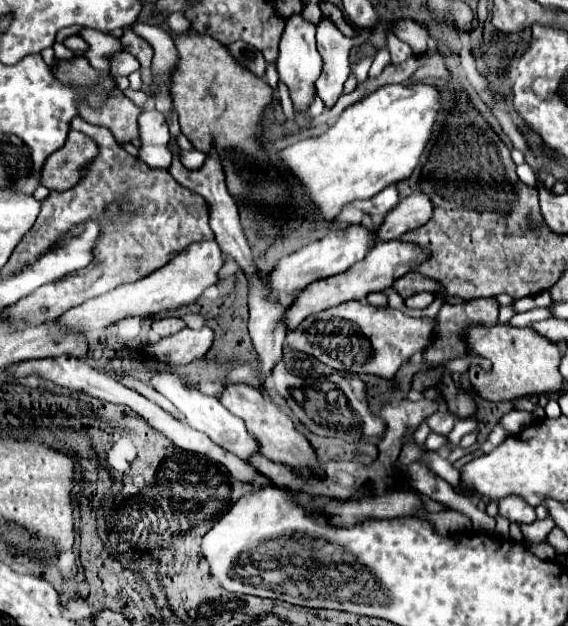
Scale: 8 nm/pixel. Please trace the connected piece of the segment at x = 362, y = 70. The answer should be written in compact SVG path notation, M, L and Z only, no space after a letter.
M361 58L361 60L357 60L357 64L350 66L351 72L357 76L357 80L359 80L359 82L367 78L367 72L369 72L371 62L373 62L371 58Z

